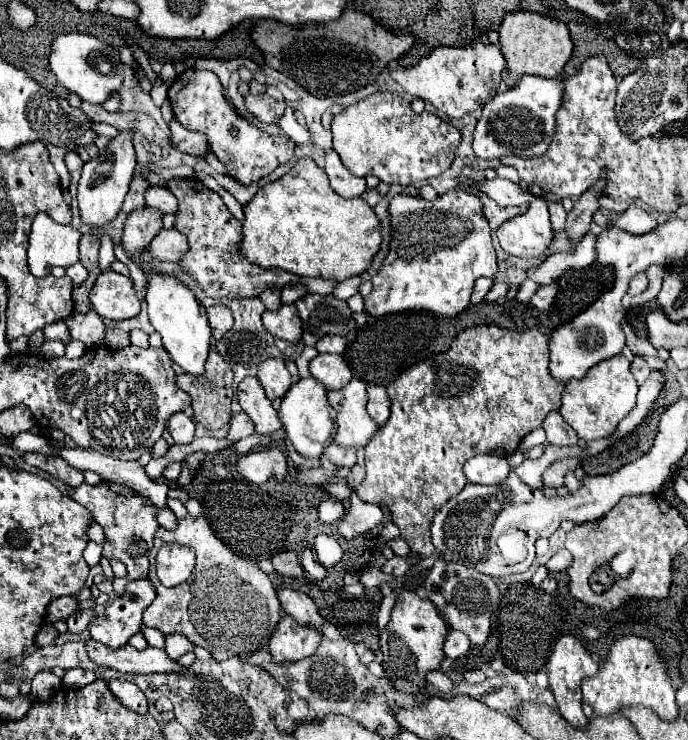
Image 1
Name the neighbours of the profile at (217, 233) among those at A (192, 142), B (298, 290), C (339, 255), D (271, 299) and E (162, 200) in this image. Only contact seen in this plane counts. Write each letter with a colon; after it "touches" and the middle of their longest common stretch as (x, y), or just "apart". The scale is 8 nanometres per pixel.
A: apart
B: touches (296, 283)
C: touches (275, 267)
D: touches (268, 288)
E: touches (175, 196)

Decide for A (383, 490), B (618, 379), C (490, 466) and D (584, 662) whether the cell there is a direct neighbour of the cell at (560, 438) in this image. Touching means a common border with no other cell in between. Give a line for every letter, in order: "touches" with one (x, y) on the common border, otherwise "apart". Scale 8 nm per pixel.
A: touches (547, 415)
B: touches (569, 424)
C: apart
D: apart

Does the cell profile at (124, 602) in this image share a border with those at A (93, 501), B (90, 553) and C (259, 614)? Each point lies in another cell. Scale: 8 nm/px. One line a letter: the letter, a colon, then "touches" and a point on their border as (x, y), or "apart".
A: touches (139, 578)
B: apart
C: touches (151, 601)

